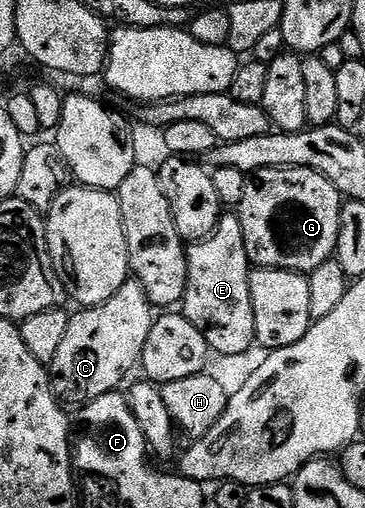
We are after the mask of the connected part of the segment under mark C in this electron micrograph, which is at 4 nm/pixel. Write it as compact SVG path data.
M127 280L120 288L120 292L116 292L116 296L112 296L112 300L99 306L79 309L77 312L71 313L68 333L64 336L59 351L56 352L56 360L49 363L48 369L52 379L54 397L67 407L81 408L100 396L115 393L121 387L118 385L125 380L126 373L137 362L143 361L144 343L148 340L148 332L152 332L156 310L150 305L141 284L136 280Z

